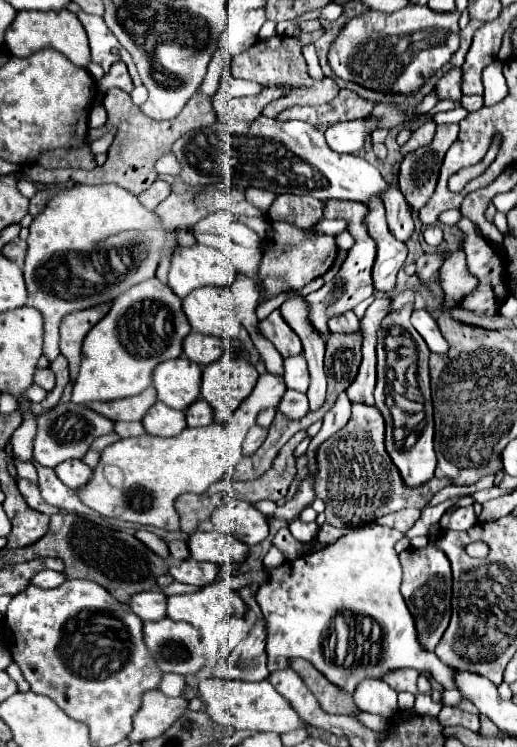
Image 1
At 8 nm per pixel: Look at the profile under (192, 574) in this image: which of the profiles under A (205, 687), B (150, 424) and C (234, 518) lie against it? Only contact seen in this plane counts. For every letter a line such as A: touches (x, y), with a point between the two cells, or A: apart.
A: apart
B: apart
C: apart

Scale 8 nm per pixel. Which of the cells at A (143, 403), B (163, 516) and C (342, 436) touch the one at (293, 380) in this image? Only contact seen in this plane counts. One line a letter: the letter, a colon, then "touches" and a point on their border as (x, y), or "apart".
A: apart
B: touches (284, 382)
C: apart

